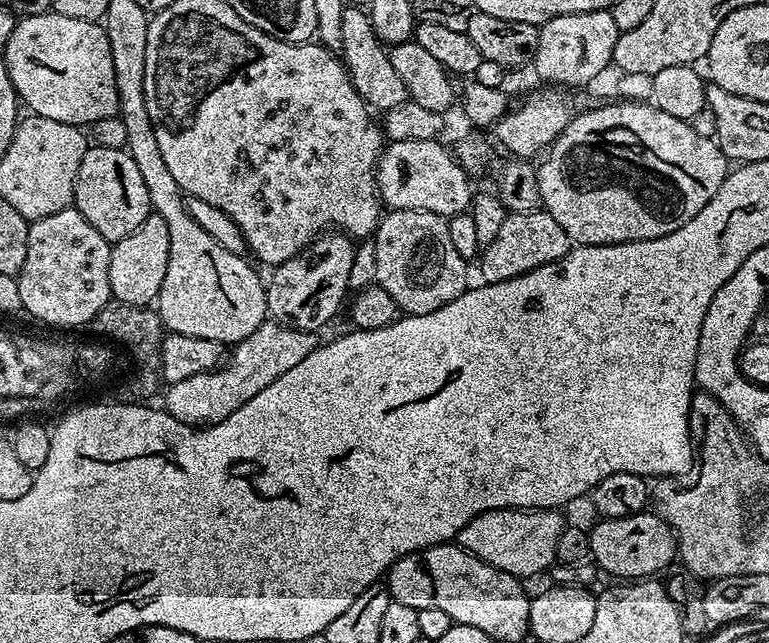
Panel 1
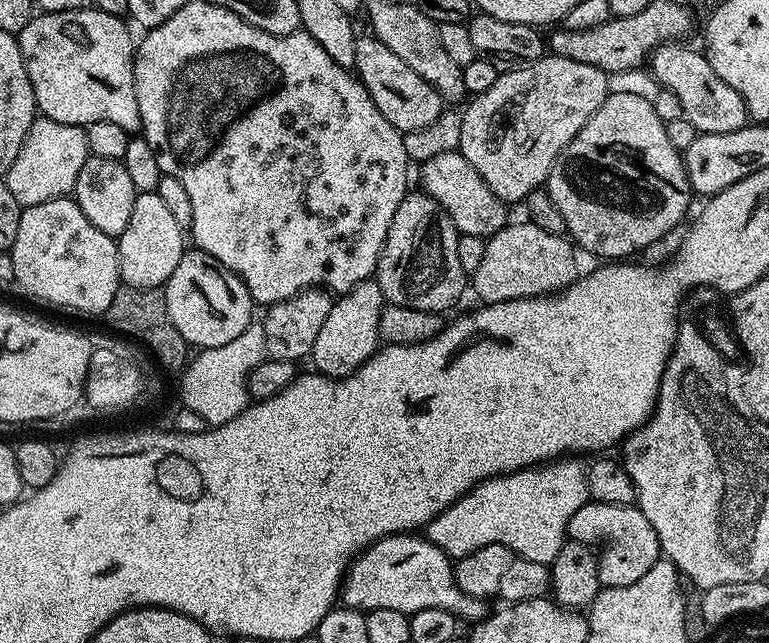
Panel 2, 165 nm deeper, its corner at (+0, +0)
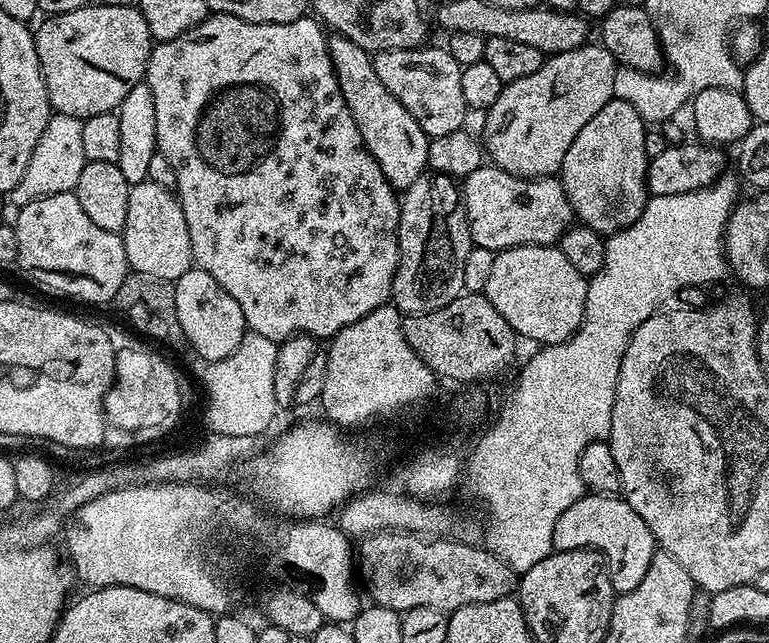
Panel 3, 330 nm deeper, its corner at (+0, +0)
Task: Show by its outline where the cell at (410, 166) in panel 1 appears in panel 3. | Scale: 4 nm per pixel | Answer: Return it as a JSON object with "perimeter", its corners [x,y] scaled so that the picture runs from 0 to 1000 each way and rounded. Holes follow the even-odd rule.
{"perimeter":[[[631,258],[602,275],[601,309],[615,381],[644,393],[685,379],[722,381],[746,348],[744,322],[723,277],[670,274],[651,261]]]}

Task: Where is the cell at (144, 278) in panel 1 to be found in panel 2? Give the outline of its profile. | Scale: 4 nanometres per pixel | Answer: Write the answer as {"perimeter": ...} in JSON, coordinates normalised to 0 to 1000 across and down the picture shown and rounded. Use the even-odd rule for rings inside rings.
{"perimeter":[[[203,297],[181,300],[169,345],[164,345],[164,358],[153,369],[157,437],[168,448],[212,449],[239,398],[239,373],[242,379],[241,356],[231,351],[208,303]]]}

